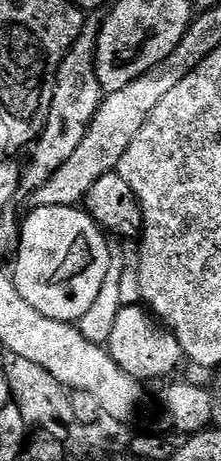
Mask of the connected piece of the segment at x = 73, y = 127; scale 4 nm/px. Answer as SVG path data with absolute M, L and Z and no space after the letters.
M95 19L86 20L81 26L81 32L77 35L77 40L69 48L69 54L63 59L63 63L57 72L57 82L55 91L51 99L51 107L48 115L45 116L45 125L37 135L37 140L33 142L28 150L29 162L23 165L20 188L26 191L38 189L71 159L75 152L75 147L85 134L85 128L91 123L91 119L97 113L97 108L101 106L103 100L103 90L97 83L93 59L97 47L97 32L101 29L101 21Z

